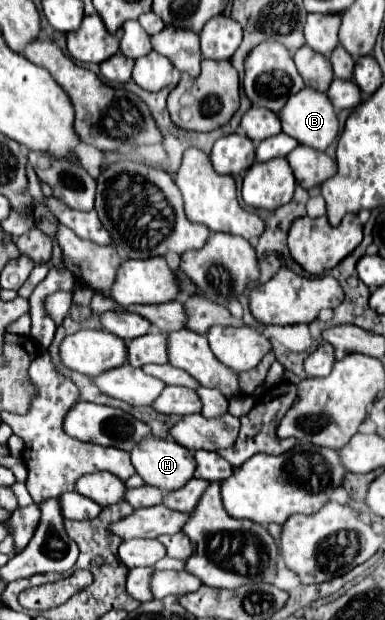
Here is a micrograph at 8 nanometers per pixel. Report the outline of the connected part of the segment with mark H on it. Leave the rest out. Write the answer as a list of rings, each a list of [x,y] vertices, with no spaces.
[[[149,436],[141,440],[131,450],[131,462],[145,484],[163,492],[179,490],[195,472],[193,452],[171,438]]]

